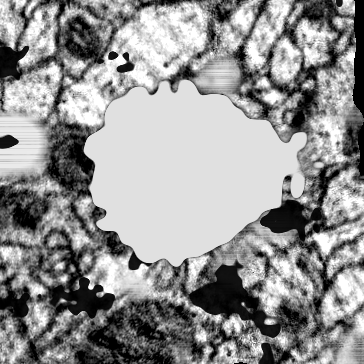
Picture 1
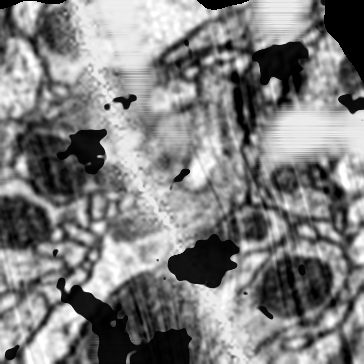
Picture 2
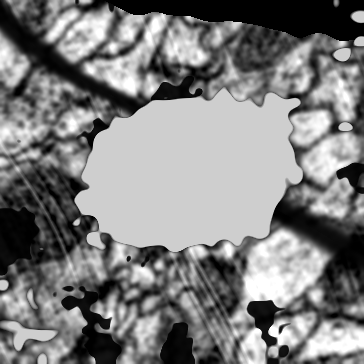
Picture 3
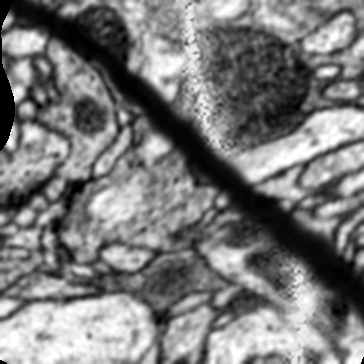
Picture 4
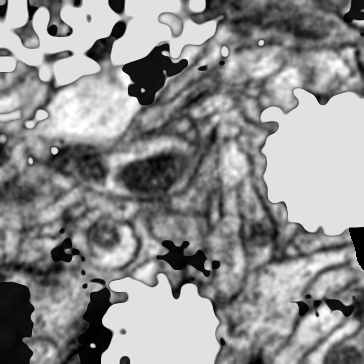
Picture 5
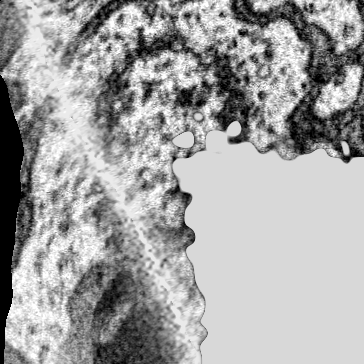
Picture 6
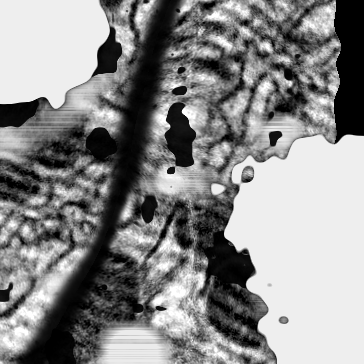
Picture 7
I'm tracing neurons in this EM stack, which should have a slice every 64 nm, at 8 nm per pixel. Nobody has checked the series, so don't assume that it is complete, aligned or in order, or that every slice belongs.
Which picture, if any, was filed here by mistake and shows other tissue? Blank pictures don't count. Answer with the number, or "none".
6

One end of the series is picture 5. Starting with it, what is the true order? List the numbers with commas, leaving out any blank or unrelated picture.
5, 3, 1, 2, 4, 7

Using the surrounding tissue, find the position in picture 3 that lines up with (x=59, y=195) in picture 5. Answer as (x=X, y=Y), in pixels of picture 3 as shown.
(x=173, y=301)

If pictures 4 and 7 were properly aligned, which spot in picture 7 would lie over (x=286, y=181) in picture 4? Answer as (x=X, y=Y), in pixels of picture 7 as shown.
(x=43, y=260)

